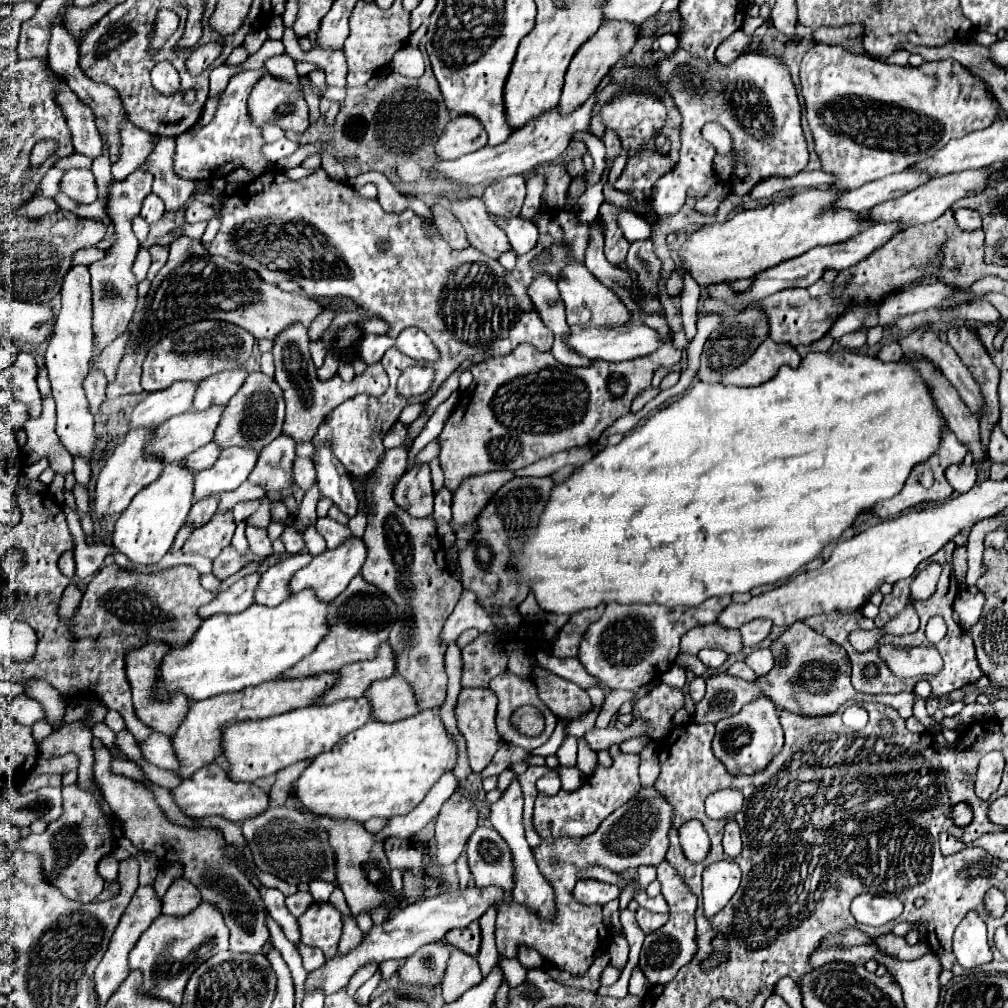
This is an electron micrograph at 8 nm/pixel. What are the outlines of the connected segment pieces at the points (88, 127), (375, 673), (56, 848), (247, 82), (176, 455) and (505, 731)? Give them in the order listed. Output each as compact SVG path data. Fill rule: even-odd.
M56 84L56 104L60 104L60 110L66 116L72 144L78 154L96 158L102 150L102 138L96 128L96 114L94 110L82 102L66 84Z
M384 642L374 660L362 660L344 666L336 686L326 692L320 704L332 704L342 698L360 698L366 694L372 682L390 678L392 674L396 674L396 660L392 660L392 648L388 648L388 642Z
M70 784L62 788L62 808L64 814L50 822L46 832L30 834L22 838L14 846L26 852L36 852L42 856L44 874L66 898L76 902L92 902L104 886L104 880L98 876L98 862L114 850L114 822L110 822L108 814L102 812L104 796L100 796L100 786L94 784L94 790L82 790L78 784Z
M244 70L232 76L228 82L228 88L218 100L218 110L214 118L210 120L210 124L202 126L198 134L186 132L176 138L174 172L178 176L188 178L188 180L216 180L216 178L224 178L226 174L230 174L232 170L240 166L252 170L256 176L262 174L262 170L268 164L264 156L260 154L264 140L262 140L260 130L250 122L248 108L246 108L246 100L256 80L260 80L260 74L264 74L264 70Z
M212 406L204 412L188 410L160 424L154 432L154 440L148 452L158 454L164 462L180 462L184 456L196 452L204 444L212 442L216 424L226 406Z
M504 672L504 674L498 674L492 682L490 682L490 688L492 692L496 694L498 698L498 710L496 710L496 726L498 726L498 732L500 736L510 742L510 744L516 744L516 746L522 746L524 750L534 750L536 746L542 746L550 734L554 732L556 728L556 716L540 702L540 698L536 696L536 688L530 680L522 680L520 676L512 674L512 672ZM520 706L534 706L538 708L542 714L544 714L544 730L542 734L538 736L524 736L520 734L512 722L510 722L510 716L520 708Z

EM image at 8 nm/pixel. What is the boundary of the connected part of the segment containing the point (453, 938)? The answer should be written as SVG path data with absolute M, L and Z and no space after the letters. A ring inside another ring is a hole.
M472 922L468 928L454 928L446 934L446 940L452 942L454 946L458 946L462 952L476 956L478 948L480 948L480 928L478 922Z

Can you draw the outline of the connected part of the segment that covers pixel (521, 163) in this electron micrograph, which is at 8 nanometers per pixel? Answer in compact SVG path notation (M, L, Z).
M594 92L580 108L576 108L576 112L568 112L568 116L564 116L560 112L560 106L556 106L552 112L544 112L544 116L540 116L540 120L532 120L532 124L528 124L528 128L520 128L520 132L514 132L504 144L494 146L494 148L484 146L478 152L466 154L458 160L452 160L452 162L442 160L434 166L434 172L448 176L448 178L452 178L460 184L466 184L466 186L494 182L494 180L500 180L510 174L528 174L536 166L556 160L568 148L568 142L574 132L578 132L578 130L588 132L590 116L592 116L596 102L598 102L598 92Z

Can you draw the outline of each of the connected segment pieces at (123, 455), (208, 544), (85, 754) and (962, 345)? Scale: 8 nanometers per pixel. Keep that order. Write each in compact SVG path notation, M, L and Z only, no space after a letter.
M134 428L126 434L124 442L114 450L114 454L108 458L104 464L98 482L96 482L96 494L94 494L94 510L96 514L112 514L112 512L122 512L132 498L150 482L154 482L162 468L164 462L156 460L156 456L144 456L144 436L148 432L154 432L154 428Z
M232 512L216 514L208 524L192 532L192 536L182 546L182 552L200 554L214 560L226 546L230 546L234 530L236 530L236 524L232 520Z
M64 722L58 732L52 732L48 738L44 738L40 746L40 756L60 756L66 752L72 752L78 756L80 766L78 766L78 784L88 786L92 784L92 766L94 766L94 754L90 748L92 732L84 722Z
M962 324L962 326L950 326L948 328L948 344L958 352L964 366L972 372L972 376L980 382L982 394L986 398L986 414L980 418L980 434L982 444L988 446L988 436L992 424L998 422L998 380L1000 372L996 364L992 364L992 358L988 356L988 350L980 340L976 340L976 330Z

